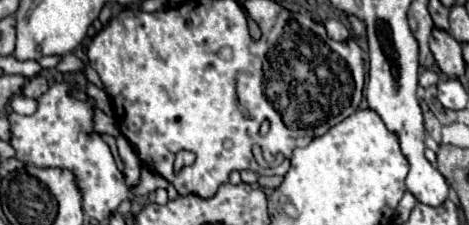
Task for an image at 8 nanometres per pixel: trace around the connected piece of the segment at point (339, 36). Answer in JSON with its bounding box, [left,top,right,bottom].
[324,19,350,41]

